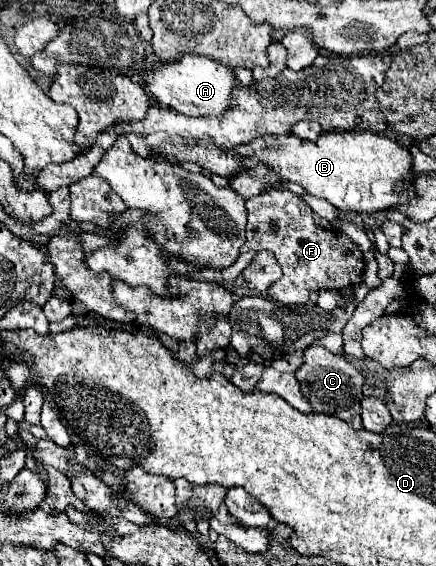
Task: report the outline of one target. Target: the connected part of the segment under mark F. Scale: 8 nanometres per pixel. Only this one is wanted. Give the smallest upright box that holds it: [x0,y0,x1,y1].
[242,189,364,305]

